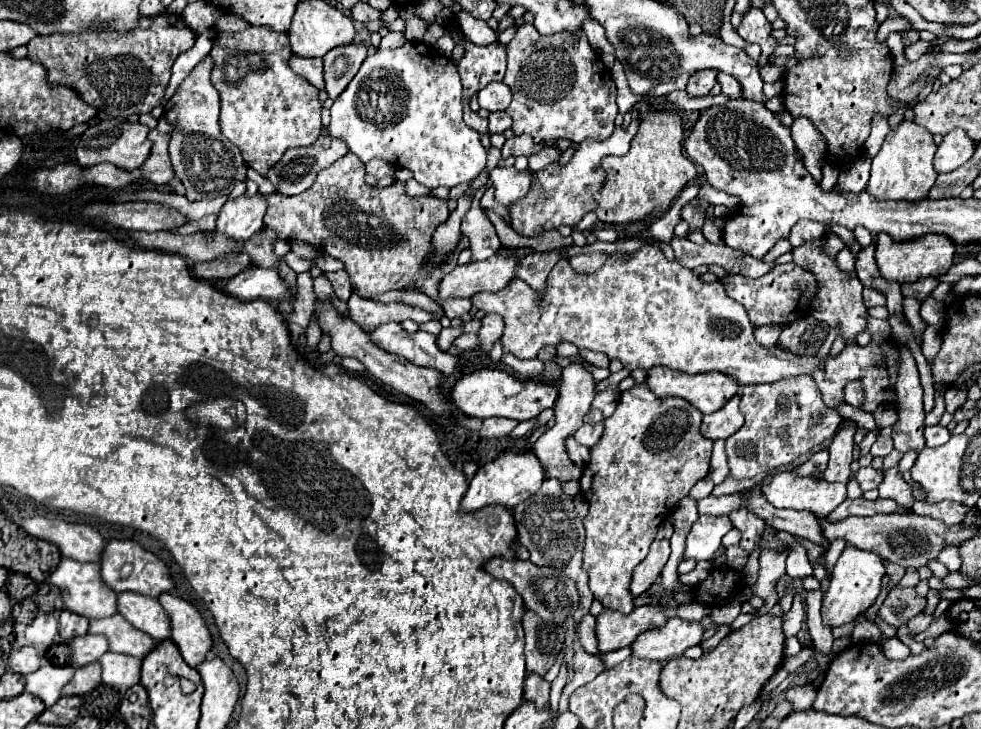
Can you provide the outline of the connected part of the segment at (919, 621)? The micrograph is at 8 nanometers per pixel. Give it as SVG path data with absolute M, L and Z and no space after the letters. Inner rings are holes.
M921 613L921 615L917 615L917 617L913 617L913 619L909 619L909 623L907 623L909 635L917 635L917 633L925 631L925 629L929 627L931 619L933 619L933 617L927 617L927 615L923 615L923 613Z

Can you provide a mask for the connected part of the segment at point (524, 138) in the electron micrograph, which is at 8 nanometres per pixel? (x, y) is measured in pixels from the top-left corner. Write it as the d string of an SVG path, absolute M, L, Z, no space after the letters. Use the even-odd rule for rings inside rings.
M515 135L509 141L505 141L501 151L503 151L503 157L509 157L509 155L515 155L515 157L525 155L525 157L529 157L529 155L537 153L539 149L541 149L541 145L535 145L529 135Z

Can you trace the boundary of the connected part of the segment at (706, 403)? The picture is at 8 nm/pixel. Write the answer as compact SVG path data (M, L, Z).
M653 367L651 371L647 371L647 381L645 385L657 395L657 397L681 397L687 399L695 409L699 409L701 413L711 413L717 411L719 407L723 407L733 395L737 395L737 387L739 383L729 377L723 375L719 371L711 371L711 373L697 373L697 375L689 375L689 373L681 373L669 367Z

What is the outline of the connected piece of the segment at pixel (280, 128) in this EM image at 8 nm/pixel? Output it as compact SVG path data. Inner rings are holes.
M249 27L249 31L245 33L225 31L223 39L213 39L213 49L209 55L213 59L211 83L221 97L221 115L219 115L221 131L233 145L239 147L241 157L249 167L253 167L259 175L265 177L269 167L275 165L289 147L315 143L315 139L321 133L319 91L311 83L307 83L307 79L295 75L289 69L287 59L291 55L291 47L287 33L279 35L277 31L267 31L263 27Z

